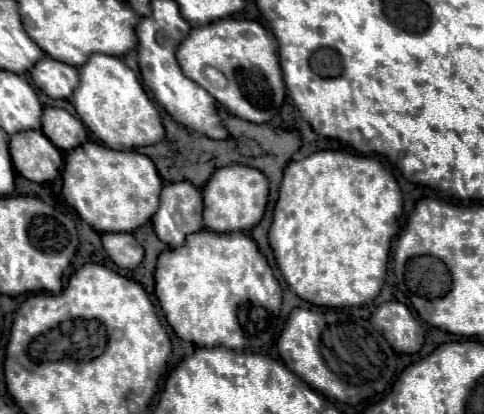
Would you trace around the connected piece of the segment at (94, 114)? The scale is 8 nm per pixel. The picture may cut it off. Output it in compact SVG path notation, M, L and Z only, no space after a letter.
M91 54L79 68L79 86L73 96L73 106L81 122L109 148L131 150L135 146L157 144L165 136L161 114L155 102L147 96L137 74L123 62L123 58L109 54Z

